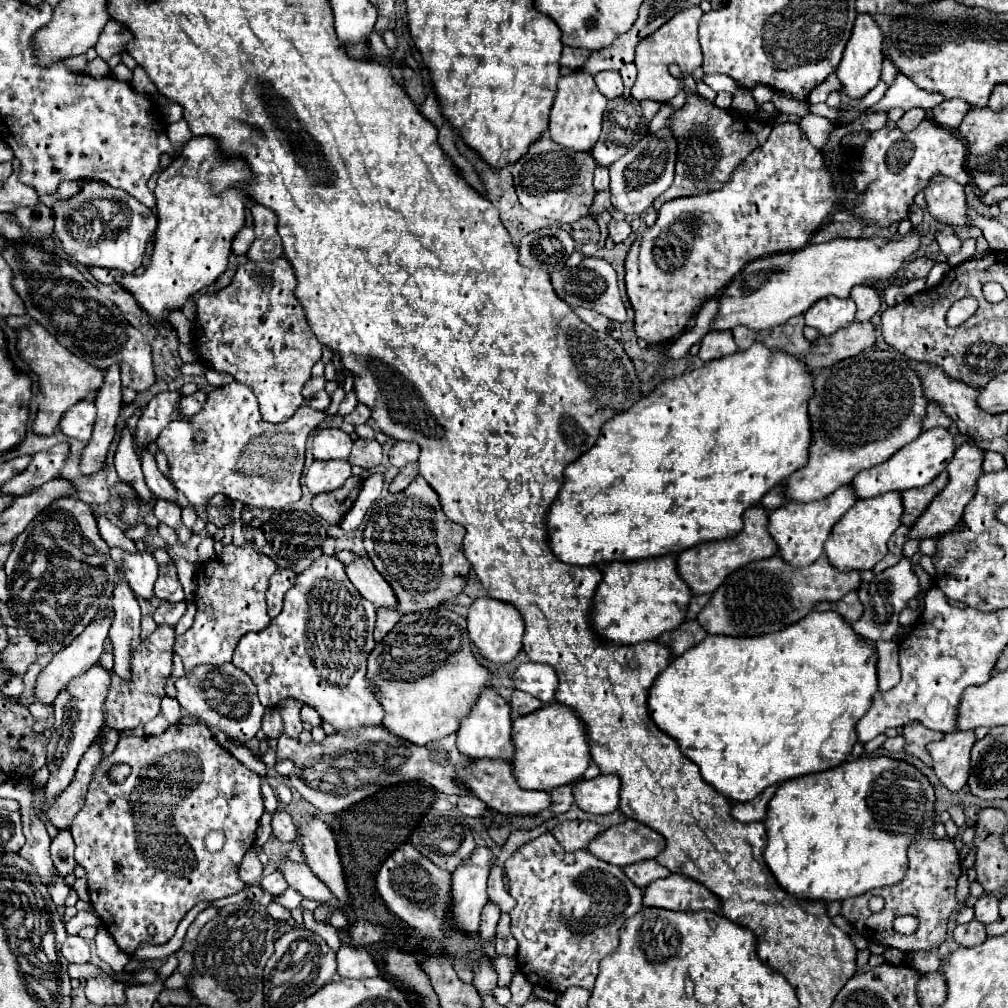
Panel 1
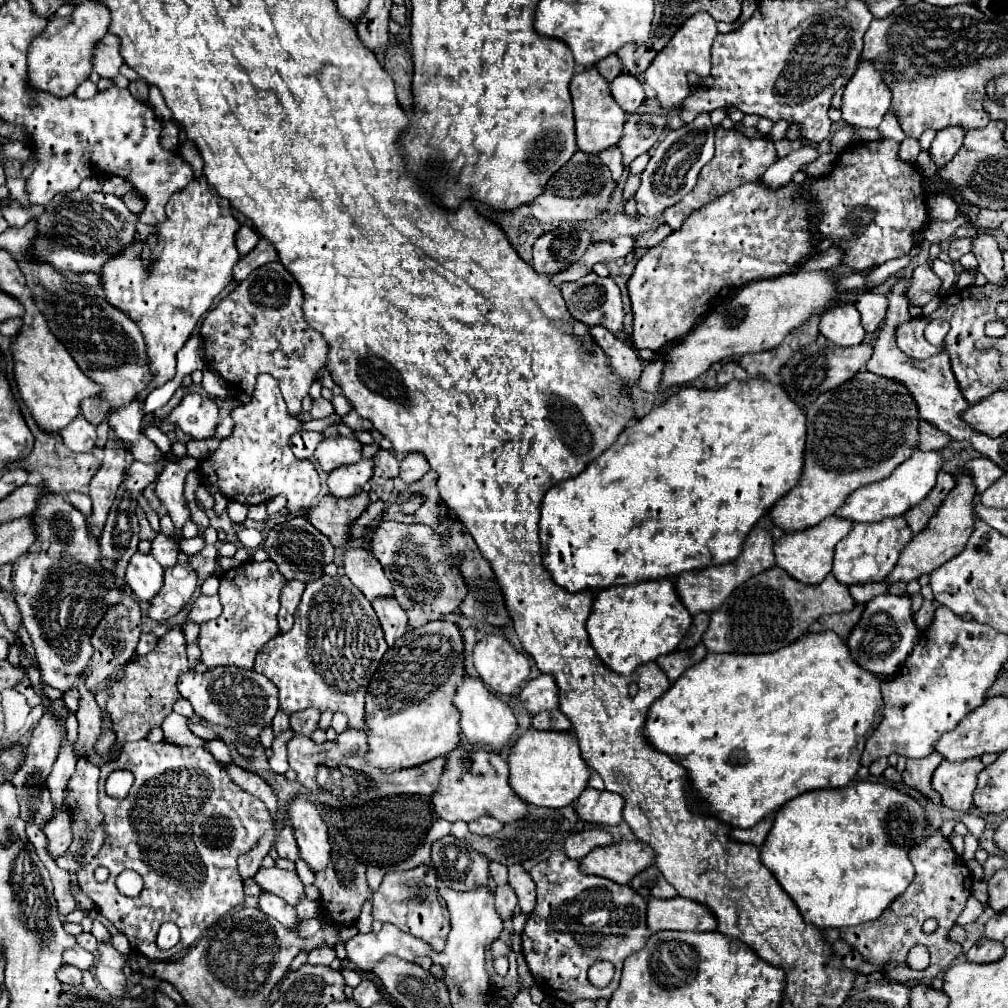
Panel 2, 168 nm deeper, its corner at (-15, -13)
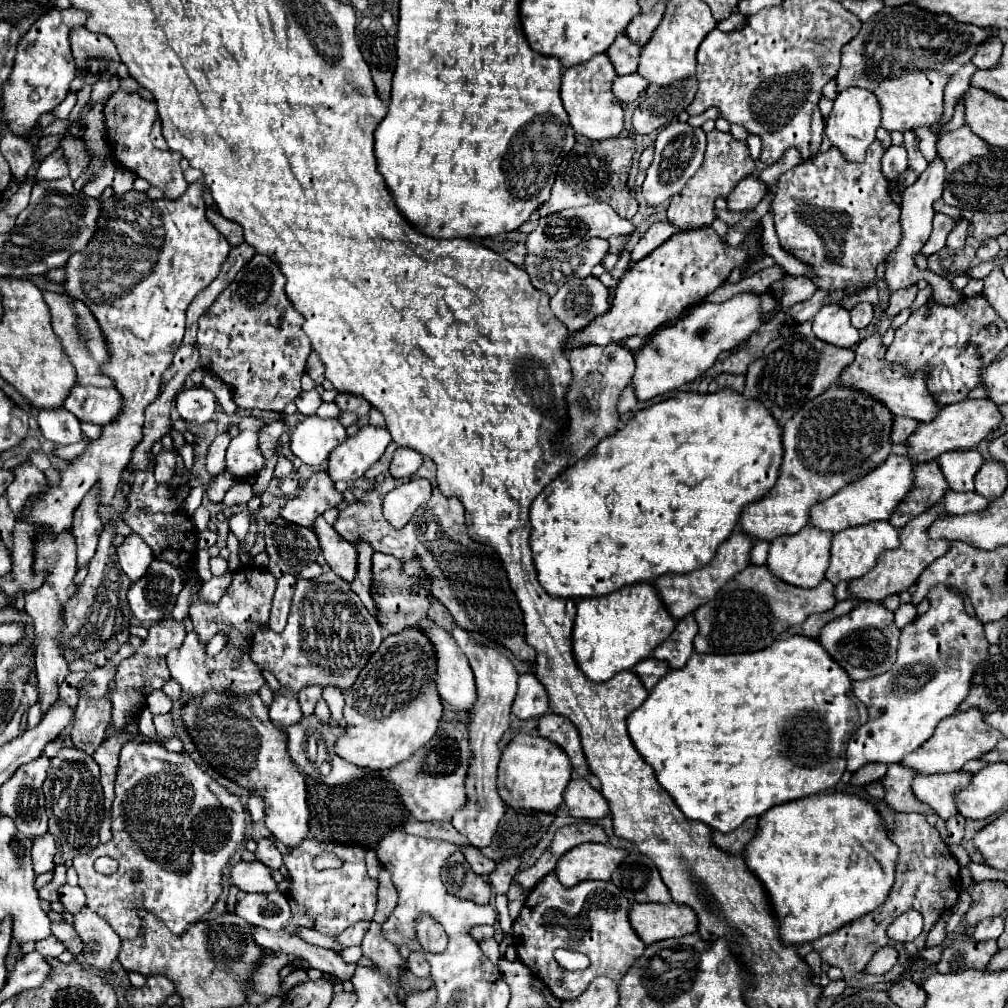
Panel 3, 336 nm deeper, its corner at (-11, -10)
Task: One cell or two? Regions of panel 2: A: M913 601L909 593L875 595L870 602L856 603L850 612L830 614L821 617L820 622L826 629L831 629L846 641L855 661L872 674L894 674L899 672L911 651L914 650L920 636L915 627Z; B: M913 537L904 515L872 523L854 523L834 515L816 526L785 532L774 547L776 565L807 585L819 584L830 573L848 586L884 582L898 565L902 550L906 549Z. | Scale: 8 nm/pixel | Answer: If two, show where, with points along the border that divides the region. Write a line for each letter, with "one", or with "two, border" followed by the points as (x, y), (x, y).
A: two, border (866, 603), (857, 624), (850, 631), (846, 641)
B: two, border (854, 523), (850, 530), (834, 546), (832, 572)

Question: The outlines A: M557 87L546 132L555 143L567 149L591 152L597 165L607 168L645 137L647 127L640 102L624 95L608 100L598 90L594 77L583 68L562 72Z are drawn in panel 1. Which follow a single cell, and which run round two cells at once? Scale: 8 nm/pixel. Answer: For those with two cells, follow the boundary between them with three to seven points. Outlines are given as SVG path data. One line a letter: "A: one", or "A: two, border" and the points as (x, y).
A: two, border (608, 100), (604, 107), (599, 135), (591, 151)

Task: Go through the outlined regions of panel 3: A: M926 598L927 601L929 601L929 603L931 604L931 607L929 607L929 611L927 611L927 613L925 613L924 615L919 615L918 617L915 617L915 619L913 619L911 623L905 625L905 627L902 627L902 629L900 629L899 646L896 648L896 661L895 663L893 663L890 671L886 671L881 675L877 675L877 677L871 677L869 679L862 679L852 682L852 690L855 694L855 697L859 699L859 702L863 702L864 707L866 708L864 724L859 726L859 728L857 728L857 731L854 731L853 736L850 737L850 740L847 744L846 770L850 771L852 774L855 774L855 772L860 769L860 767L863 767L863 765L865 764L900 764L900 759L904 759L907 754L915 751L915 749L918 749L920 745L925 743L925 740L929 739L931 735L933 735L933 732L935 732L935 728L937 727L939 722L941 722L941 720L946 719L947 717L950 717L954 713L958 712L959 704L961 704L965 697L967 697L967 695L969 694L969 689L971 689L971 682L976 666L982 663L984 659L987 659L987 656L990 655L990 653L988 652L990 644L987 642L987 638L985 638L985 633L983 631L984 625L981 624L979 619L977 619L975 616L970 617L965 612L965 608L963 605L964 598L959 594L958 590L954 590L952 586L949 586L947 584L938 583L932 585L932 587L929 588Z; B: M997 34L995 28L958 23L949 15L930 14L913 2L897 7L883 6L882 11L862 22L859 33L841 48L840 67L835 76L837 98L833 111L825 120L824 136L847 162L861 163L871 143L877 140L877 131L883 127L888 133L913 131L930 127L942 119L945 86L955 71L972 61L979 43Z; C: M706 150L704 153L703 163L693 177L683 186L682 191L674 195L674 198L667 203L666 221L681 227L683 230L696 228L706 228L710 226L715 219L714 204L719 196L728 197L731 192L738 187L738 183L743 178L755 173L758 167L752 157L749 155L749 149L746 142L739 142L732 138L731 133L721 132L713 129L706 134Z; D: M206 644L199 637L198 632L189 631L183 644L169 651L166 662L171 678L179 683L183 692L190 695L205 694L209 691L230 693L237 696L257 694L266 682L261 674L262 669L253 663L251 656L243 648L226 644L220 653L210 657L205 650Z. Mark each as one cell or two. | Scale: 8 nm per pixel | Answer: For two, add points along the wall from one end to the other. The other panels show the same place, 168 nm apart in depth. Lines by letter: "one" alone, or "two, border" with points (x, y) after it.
A: one
B: two, border (839, 93), (853, 86), (868, 90), (878, 103), (880, 126)
C: one
D: one

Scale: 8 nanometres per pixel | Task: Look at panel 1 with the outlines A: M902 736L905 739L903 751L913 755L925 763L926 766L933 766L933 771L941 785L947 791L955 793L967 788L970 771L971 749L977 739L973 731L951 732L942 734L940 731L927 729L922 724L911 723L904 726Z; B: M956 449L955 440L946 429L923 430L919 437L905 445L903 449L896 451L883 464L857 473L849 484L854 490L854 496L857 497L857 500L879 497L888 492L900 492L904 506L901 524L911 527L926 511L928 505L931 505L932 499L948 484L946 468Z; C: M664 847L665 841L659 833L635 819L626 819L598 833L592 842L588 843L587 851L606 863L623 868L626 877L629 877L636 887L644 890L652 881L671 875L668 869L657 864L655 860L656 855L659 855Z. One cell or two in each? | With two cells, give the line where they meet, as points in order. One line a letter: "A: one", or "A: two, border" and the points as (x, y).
A: two, border (944, 734), (941, 738), (926, 746), (933, 765)
B: two, border (945, 470), (940, 472), (929, 483), (907, 488), (901, 494)
C: two, border (654, 859), (645, 858), (622, 867)

